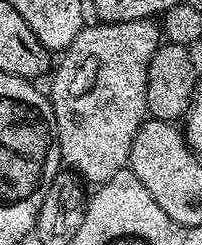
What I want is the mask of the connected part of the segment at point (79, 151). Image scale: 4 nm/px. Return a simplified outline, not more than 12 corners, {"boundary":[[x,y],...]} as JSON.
{"boundary":[[153,19],[81,29],[47,88],[61,160],[102,185],[147,119]]}

